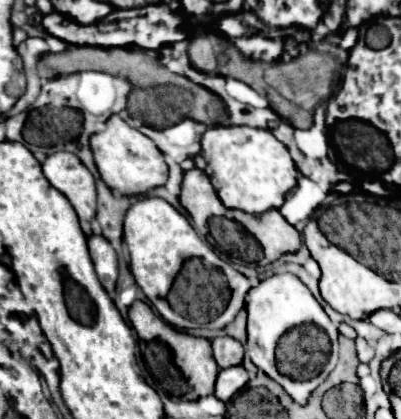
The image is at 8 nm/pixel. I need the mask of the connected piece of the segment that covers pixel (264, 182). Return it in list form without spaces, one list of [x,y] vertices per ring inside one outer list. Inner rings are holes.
[[[209,127],[201,137],[201,147],[207,161],[205,173],[223,205],[229,209],[257,215],[269,209],[279,209],[287,191],[297,183],[297,167],[287,147],[277,141],[271,131],[253,127]]]

